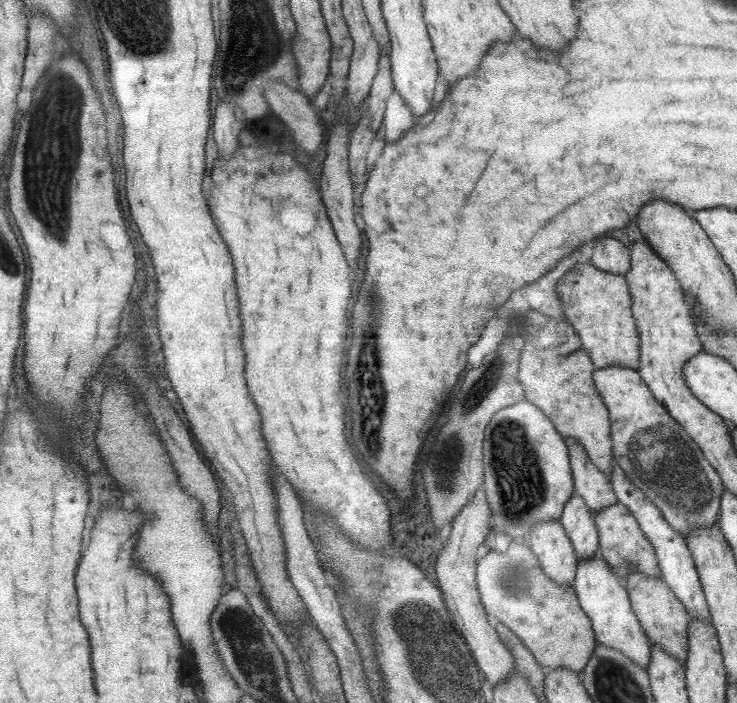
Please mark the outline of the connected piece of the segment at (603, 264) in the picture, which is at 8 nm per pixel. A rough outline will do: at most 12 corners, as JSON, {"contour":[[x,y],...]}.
{"contour":[[610,234],[600,236],[590,262],[626,276],[631,248]]}

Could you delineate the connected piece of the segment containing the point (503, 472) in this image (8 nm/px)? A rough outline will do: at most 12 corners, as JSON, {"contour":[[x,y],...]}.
{"contour":[[527,399],[483,442],[491,528],[518,544],[560,520],[569,449]]}

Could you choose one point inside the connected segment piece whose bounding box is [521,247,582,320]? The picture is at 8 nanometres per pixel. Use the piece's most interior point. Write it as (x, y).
(541, 295)

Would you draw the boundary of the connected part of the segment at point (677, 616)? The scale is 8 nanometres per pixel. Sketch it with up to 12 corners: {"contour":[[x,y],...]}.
{"contour":[[666,580],[626,588],[651,643],[685,664],[691,616]]}

